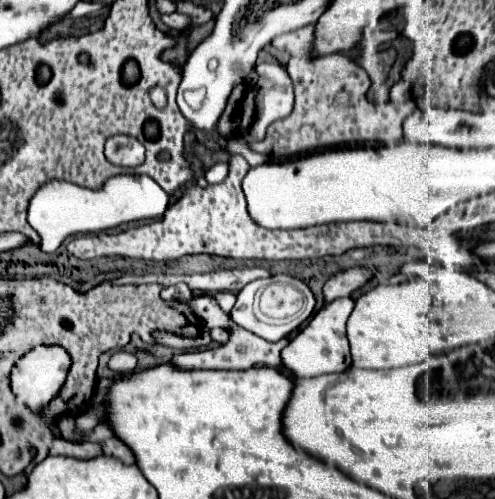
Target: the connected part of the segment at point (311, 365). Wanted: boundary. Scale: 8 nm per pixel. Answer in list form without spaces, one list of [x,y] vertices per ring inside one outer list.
[[[352,298],[334,300],[326,308],[318,310],[308,320],[308,326],[304,326],[298,332],[298,336],[294,336],[282,350],[284,366],[290,368],[296,376],[304,376],[304,378],[316,378],[322,374],[334,374],[334,372],[348,370],[350,368],[350,346],[346,338],[346,322],[352,310],[354,310]]]

